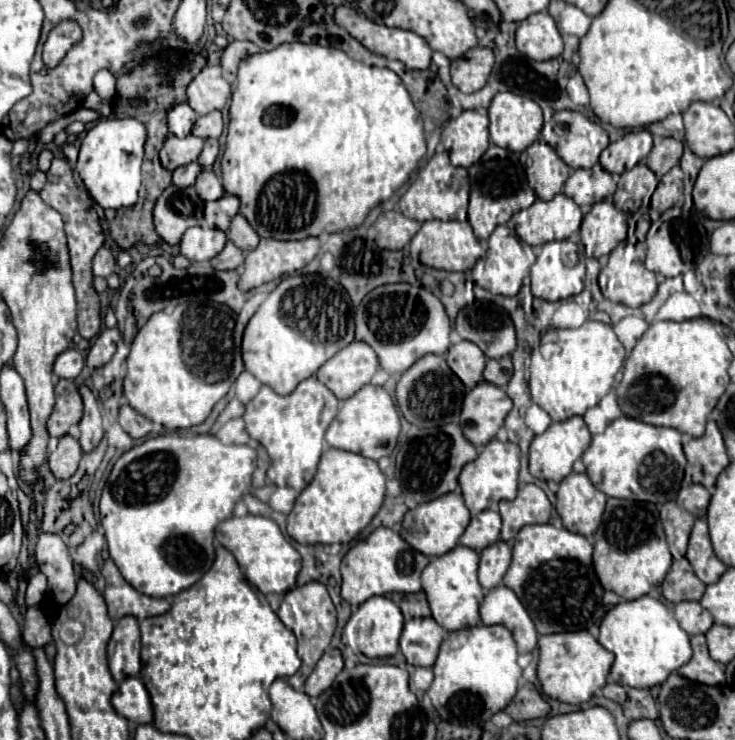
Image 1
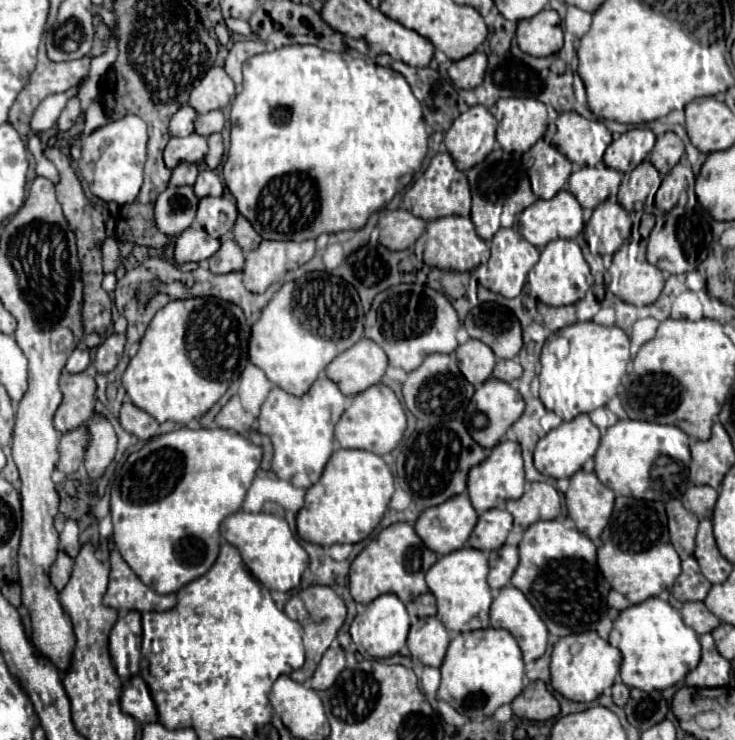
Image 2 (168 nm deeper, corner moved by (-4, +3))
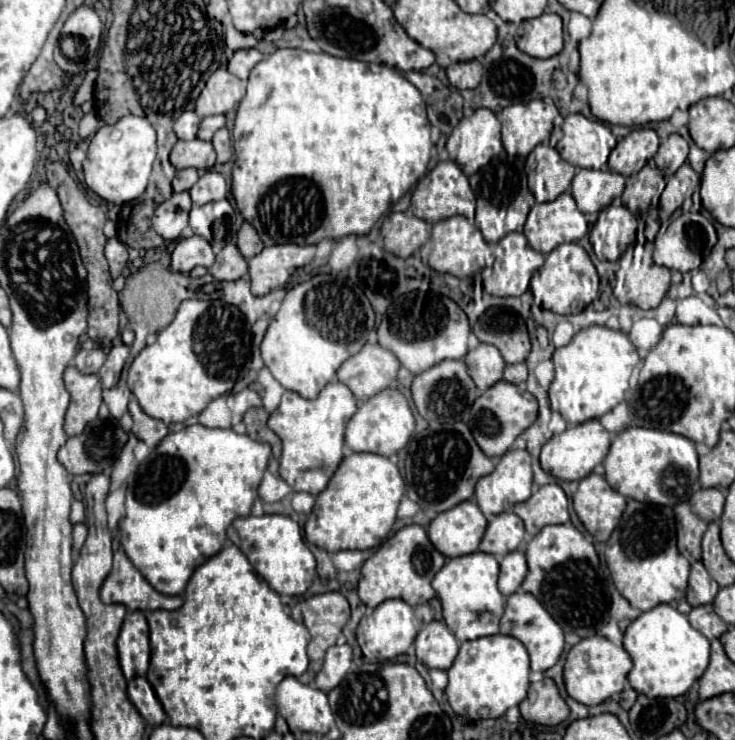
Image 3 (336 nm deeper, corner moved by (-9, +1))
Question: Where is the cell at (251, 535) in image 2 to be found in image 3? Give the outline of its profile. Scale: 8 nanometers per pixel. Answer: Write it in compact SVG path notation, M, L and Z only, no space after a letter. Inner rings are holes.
M261 515L235 519L227 531L233 545L237 545L249 559L253 569L279 595L303 595L315 577L315 557L303 541L301 527L287 515Z

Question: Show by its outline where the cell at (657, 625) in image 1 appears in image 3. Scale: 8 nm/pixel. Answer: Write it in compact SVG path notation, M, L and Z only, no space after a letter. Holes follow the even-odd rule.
M657 605L637 617L625 631L623 647L633 659L629 673L631 687L655 699L683 695L709 665L709 639L693 629L687 615L671 605Z

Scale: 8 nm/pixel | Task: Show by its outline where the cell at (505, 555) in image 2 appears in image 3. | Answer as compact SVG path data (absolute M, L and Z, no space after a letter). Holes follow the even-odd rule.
M513 551L501 559L501 575L499 575L499 591L509 597L515 593L527 575L527 563L523 551Z

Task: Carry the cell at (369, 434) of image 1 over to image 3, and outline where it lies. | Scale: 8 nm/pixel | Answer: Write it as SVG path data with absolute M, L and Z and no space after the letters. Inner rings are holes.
M383 389L381 393L361 403L357 413L351 417L345 431L345 445L351 451L367 451L391 457L407 445L413 429L415 429L415 417L411 413L407 399L397 389Z

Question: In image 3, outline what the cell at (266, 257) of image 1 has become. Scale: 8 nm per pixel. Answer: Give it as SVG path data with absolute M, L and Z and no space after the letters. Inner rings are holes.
M273 245L249 259L249 279L253 295L267 295L287 283L295 269L311 263L315 245Z

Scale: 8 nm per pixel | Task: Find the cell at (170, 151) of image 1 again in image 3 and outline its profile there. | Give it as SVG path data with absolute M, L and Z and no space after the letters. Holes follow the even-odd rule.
M191 139L191 141L177 141L171 151L171 163L177 169L211 169L215 165L215 151L209 141Z

